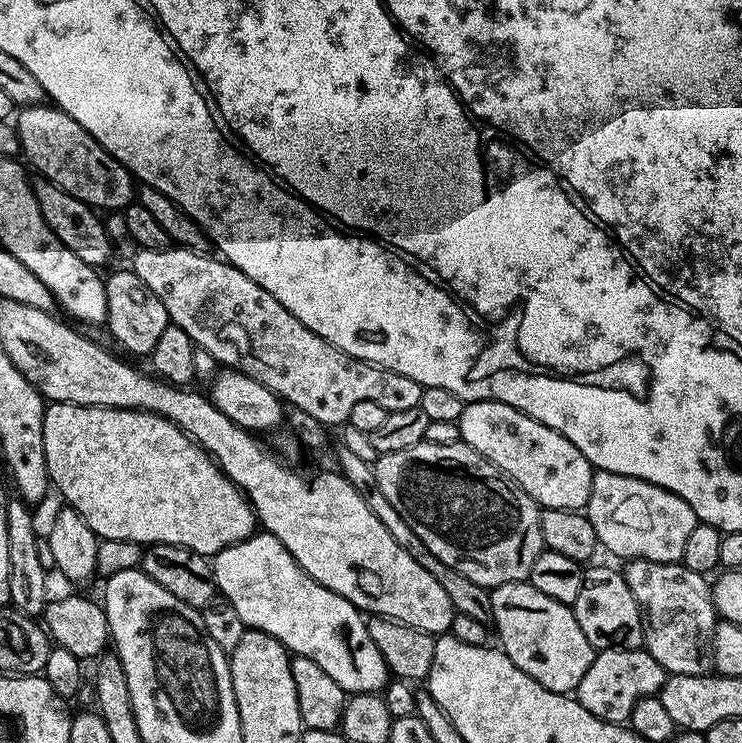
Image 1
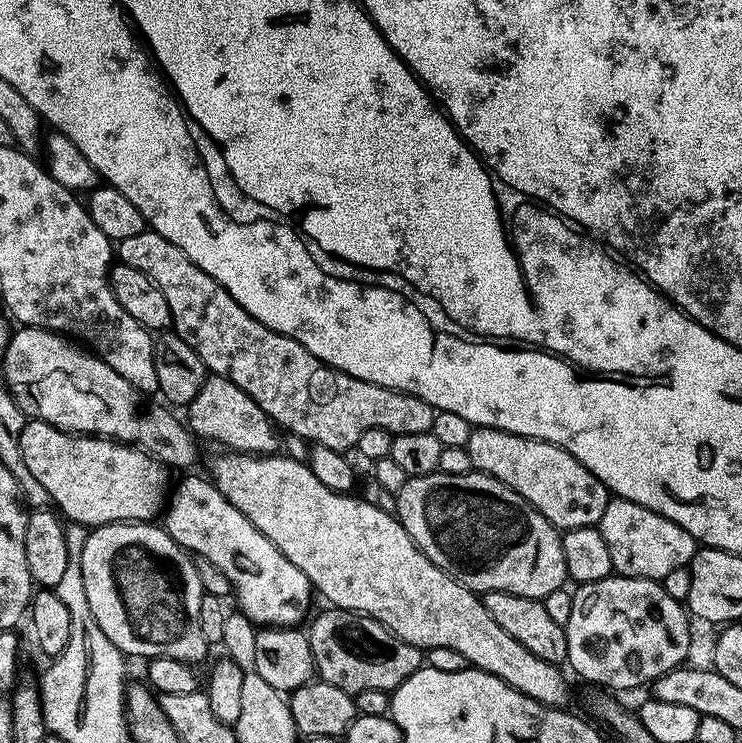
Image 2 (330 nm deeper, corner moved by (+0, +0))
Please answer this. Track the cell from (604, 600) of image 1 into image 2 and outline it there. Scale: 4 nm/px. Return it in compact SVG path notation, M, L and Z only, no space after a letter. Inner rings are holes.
M613 574L605 580L579 585L572 592L570 622L564 633L568 643L567 667L572 667L584 680L601 684L601 689L640 688L670 670L681 667L692 648L692 628L688 625L689 613L681 601L666 594L663 583L633 576Z

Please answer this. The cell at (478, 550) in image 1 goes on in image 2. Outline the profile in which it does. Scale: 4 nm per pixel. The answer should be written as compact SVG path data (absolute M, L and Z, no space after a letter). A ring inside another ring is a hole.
M475 470L466 474L446 474L439 471L431 472L425 476L409 476L406 486L402 486L402 490L395 493L394 500L396 500L396 508L394 507L396 519L400 521L402 527L410 534L413 542L420 547L422 554L426 554L426 558L430 558L430 562L434 562L442 571L448 573L453 580L457 580L470 591L477 594L509 592L510 594L525 596L531 600L544 600L550 594L561 591L565 587L568 580L568 571L566 570L566 558L562 554L561 533L537 508L530 506L530 502L526 502L510 486L503 484L501 480L496 480L492 476L486 476L484 473Z

